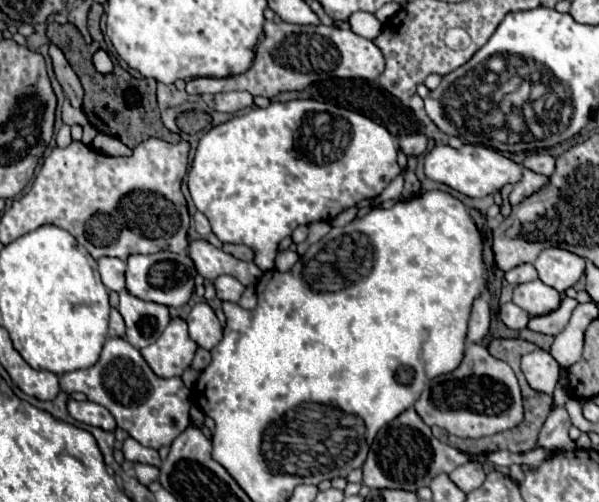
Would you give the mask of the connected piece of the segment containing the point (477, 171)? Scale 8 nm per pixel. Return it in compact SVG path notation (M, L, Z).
M437 145L425 155L425 175L437 183L445 183L447 187L469 195L469 197L487 197L497 193L505 185L513 185L521 181L523 175L521 163L515 163L513 159L501 155L499 151L493 151L485 145L463 145L461 149L453 149L449 145Z

